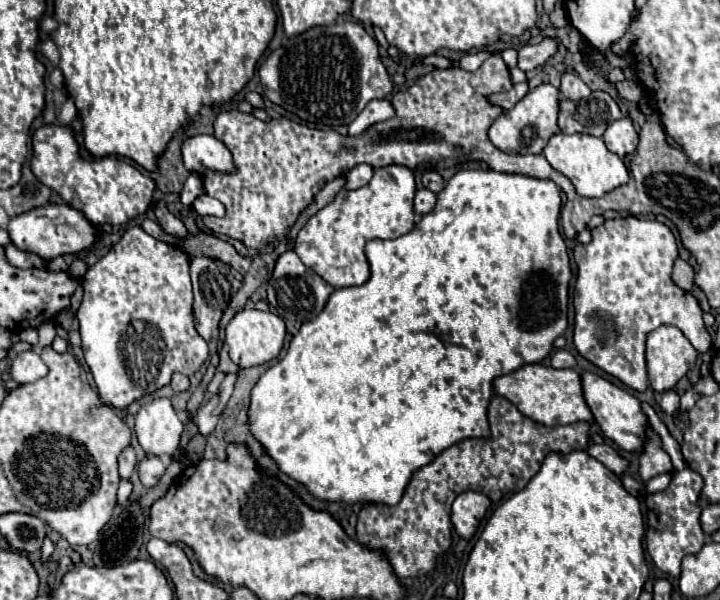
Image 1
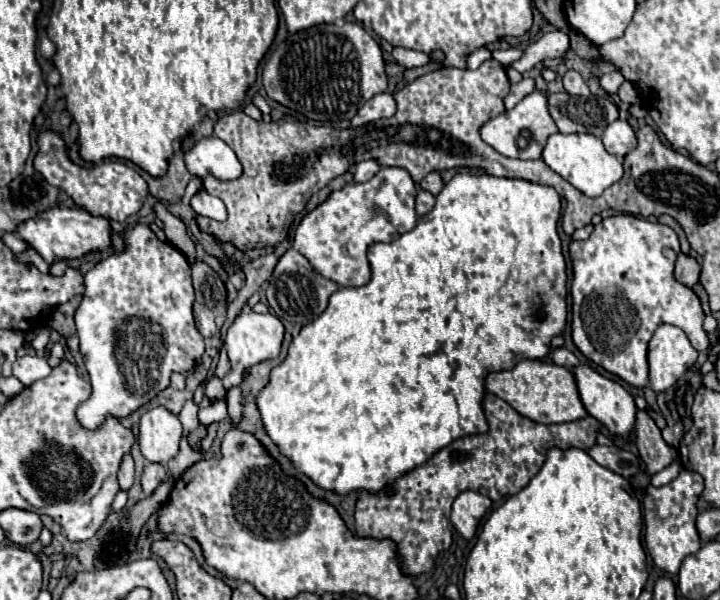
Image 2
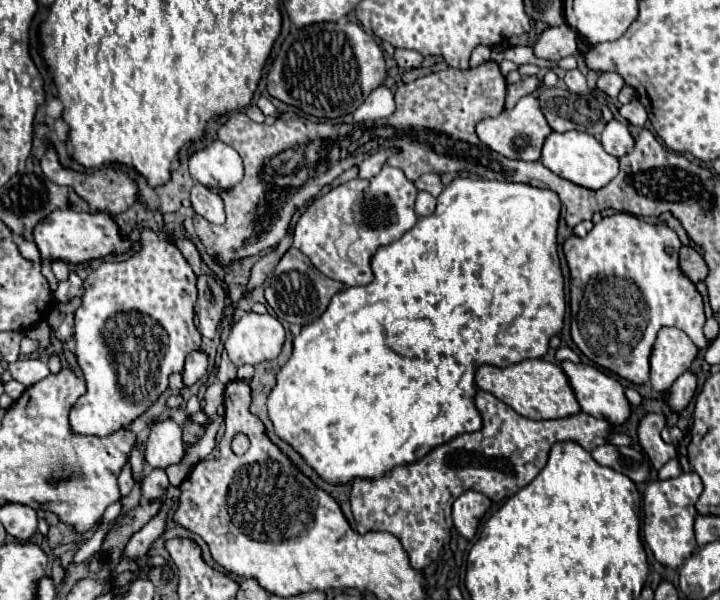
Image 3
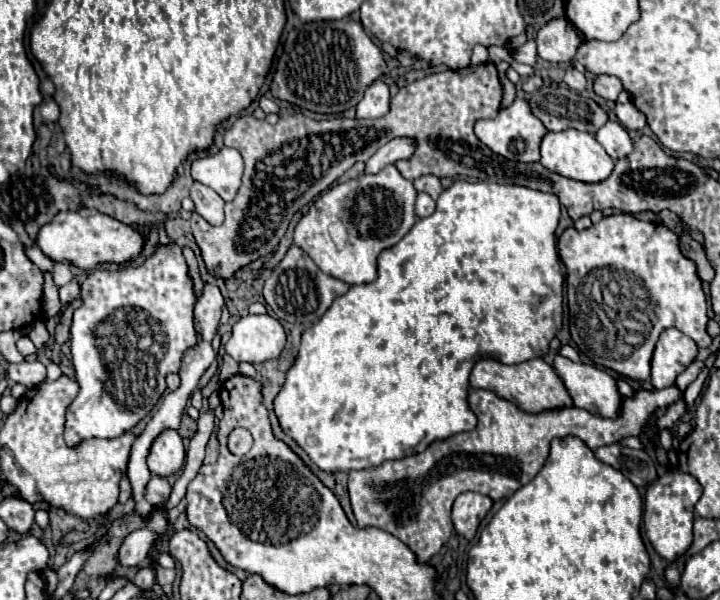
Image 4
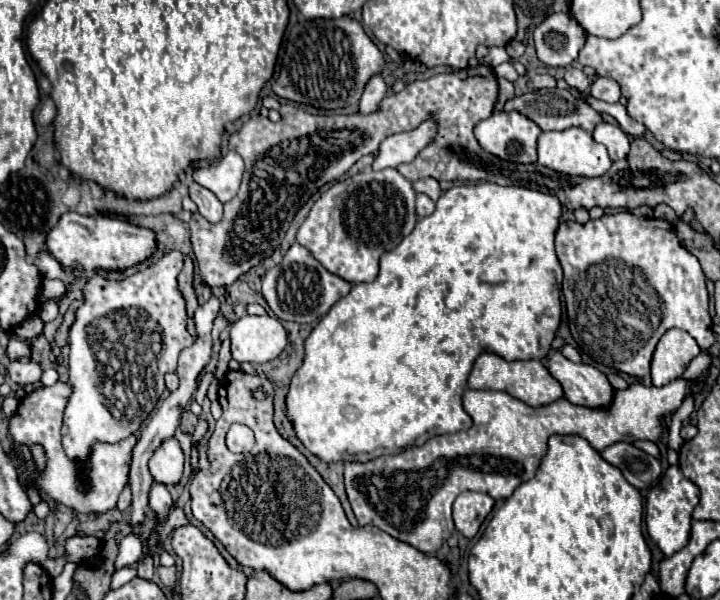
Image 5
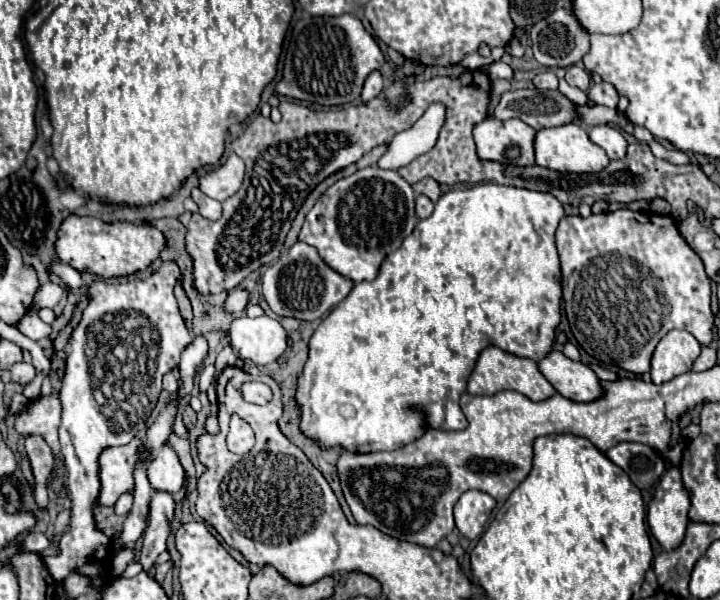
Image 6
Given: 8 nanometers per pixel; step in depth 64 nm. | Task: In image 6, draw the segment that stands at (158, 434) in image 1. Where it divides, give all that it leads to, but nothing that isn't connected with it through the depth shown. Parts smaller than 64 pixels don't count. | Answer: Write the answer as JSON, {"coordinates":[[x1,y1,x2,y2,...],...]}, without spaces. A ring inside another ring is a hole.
{"coordinates":[[164,444,152,458,148,466,148,480,154,486,154,490,164,492,178,492,184,484,184,468,180,464,180,458,176,450,170,444]]}

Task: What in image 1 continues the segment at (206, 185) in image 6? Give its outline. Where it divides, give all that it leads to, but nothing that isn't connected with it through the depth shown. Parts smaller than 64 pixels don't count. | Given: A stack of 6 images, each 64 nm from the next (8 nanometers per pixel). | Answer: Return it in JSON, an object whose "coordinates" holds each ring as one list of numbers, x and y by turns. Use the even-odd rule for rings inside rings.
{"coordinates":[[196,134,192,138,186,138,182,142,182,158,184,158,184,168,188,172,198,172,198,174,204,174,206,170,234,172,228,148,214,136]]}

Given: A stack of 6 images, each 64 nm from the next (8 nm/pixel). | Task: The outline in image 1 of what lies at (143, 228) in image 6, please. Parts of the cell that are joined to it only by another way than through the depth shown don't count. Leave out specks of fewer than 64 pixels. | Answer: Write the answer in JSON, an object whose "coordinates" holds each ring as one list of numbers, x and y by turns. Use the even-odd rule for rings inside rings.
{"coordinates":[[46,204,44,208,32,208,32,212,22,212,20,216,12,216,8,220,8,236,12,244,20,250,34,252,44,260,52,260,64,254,76,254,96,240,96,228,82,216,82,212,74,210,68,204]]}

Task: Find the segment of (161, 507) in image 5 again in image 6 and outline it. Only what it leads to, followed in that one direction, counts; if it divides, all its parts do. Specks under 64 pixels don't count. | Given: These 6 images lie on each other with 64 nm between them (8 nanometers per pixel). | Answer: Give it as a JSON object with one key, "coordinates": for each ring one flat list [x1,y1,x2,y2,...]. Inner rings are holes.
{"coordinates":[[154,492,150,502,150,524,144,532,144,542,138,558,144,572,150,572,158,554,166,550,166,538,170,532,174,510,176,510,176,504,172,500,172,494]]}

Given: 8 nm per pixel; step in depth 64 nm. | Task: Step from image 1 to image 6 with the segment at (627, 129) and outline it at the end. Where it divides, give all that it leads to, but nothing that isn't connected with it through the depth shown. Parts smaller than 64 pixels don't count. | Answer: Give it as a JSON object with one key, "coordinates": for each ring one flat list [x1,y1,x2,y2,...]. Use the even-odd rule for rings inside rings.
{"coordinates":[[596,124,588,130,588,136,592,142,596,142,598,146,602,146,608,154,610,160,616,160,616,158,624,158,626,156,626,138,622,136,620,128,616,126,610,126,610,124]]}

